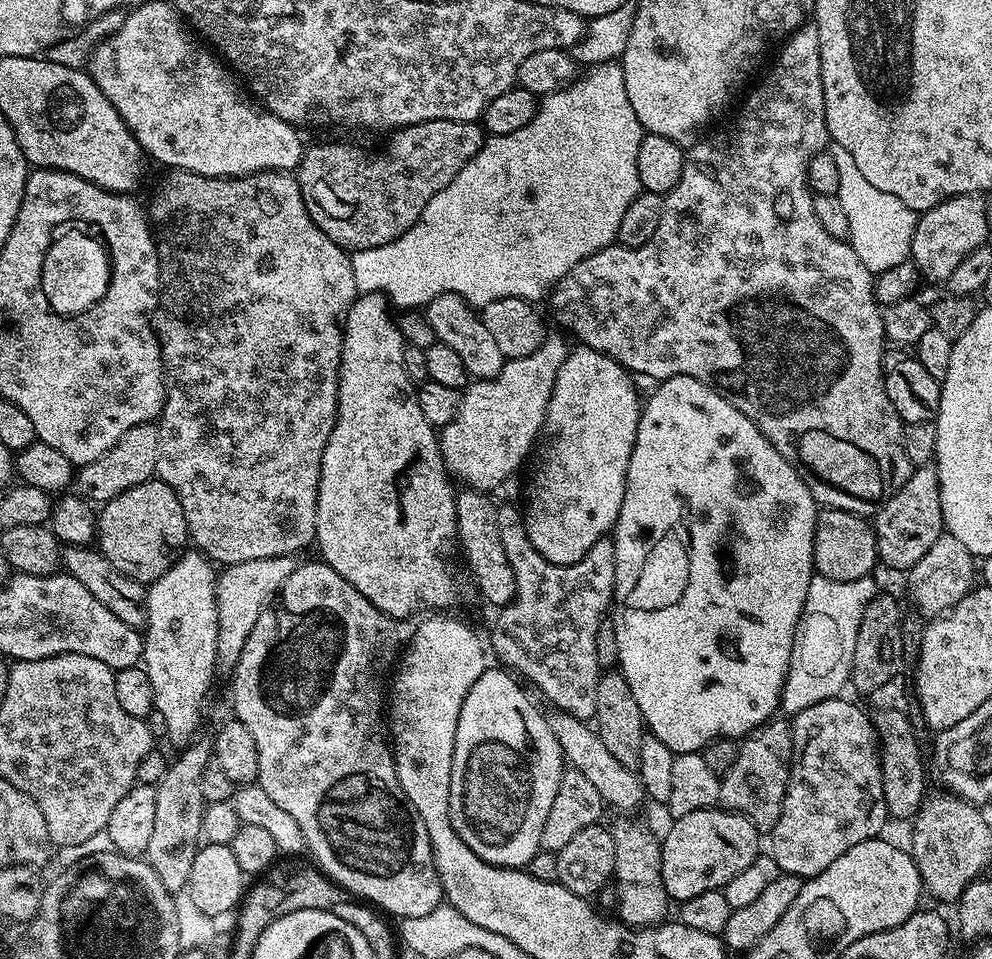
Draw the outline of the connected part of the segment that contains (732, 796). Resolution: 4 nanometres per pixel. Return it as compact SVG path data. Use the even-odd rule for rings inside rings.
M773 718L739 741L737 760L720 782L719 807L745 816L756 827L757 832L771 833L782 814L788 771L791 768L792 729L787 719Z

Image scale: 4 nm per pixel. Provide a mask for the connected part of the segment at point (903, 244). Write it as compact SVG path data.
M831 143L828 151L837 163L838 198L845 207L846 218L849 219L850 234L847 240L858 258L862 259L862 264L872 273L879 274L909 259L917 213L895 198L894 194L883 193L871 185L860 173L854 158L842 146Z

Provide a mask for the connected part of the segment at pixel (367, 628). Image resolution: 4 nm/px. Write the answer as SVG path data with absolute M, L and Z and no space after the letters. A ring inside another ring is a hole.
M323 562L315 563L297 563L294 574L290 574L290 578L286 578L286 582L280 588L278 599L264 609L258 622L254 622L254 630L250 630L250 638L246 638L236 667L230 672L232 708L236 711L233 713L235 719L240 720L242 726L246 726L246 730L250 730L254 738L254 746L258 746L256 779L260 788L266 790L266 794L270 794L274 803L282 806L282 810L286 810L286 814L291 814L294 822L298 822L304 835L307 851L309 853L312 851L311 859L315 861L320 871L329 880L339 884L345 892L383 910L389 917L422 918L422 914L430 914L430 910L440 907L444 900L444 891L434 866L430 836L426 834L426 826L422 826L422 818L418 818L418 810L410 806L398 782L396 760L392 756L392 746L386 735L386 681L397 663L398 653L402 648L400 632L396 629L399 627L397 621L391 616L382 614L382 610L378 610L374 602L362 598L362 594L358 594L358 590L354 590L354 586L350 586L350 582L346 582L346 578L338 574L338 570L334 570L329 564Z

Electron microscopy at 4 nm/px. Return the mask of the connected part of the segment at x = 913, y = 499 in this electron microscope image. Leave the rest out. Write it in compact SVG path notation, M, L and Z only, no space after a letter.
M935 463L921 464L912 473L912 477L907 480L895 494L888 499L879 512L874 516L874 531L876 534L876 555L881 565L893 568L901 574L907 573L934 546L934 542L945 531L944 519L942 518L942 498L940 497L940 483L938 482L938 470Z

